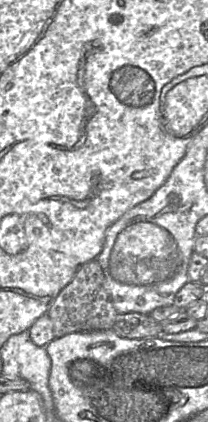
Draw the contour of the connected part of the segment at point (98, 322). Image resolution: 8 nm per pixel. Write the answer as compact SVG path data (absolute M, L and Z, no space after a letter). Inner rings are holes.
M96 259L83 264L73 279L59 292L47 311L53 324L55 338L76 332L112 329L118 312L105 288L105 276Z

